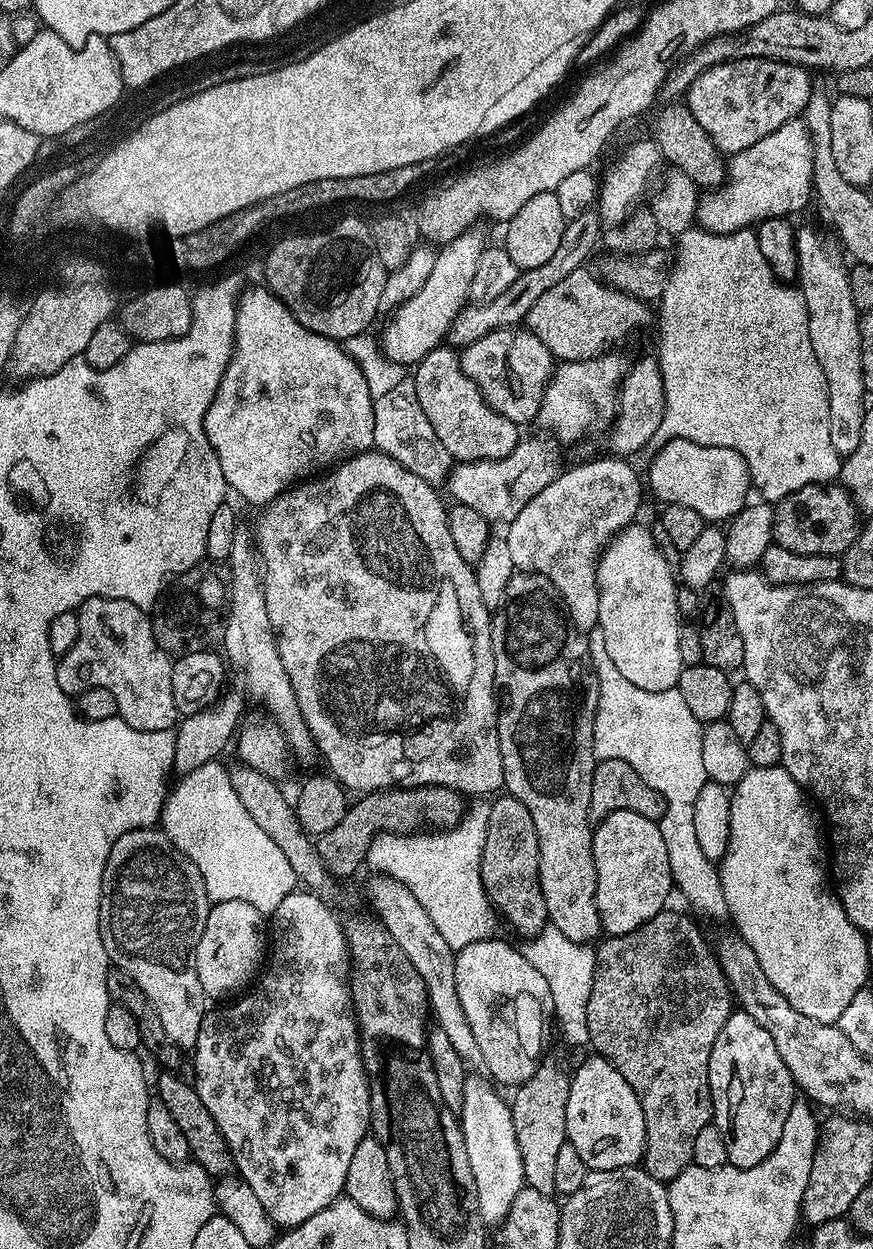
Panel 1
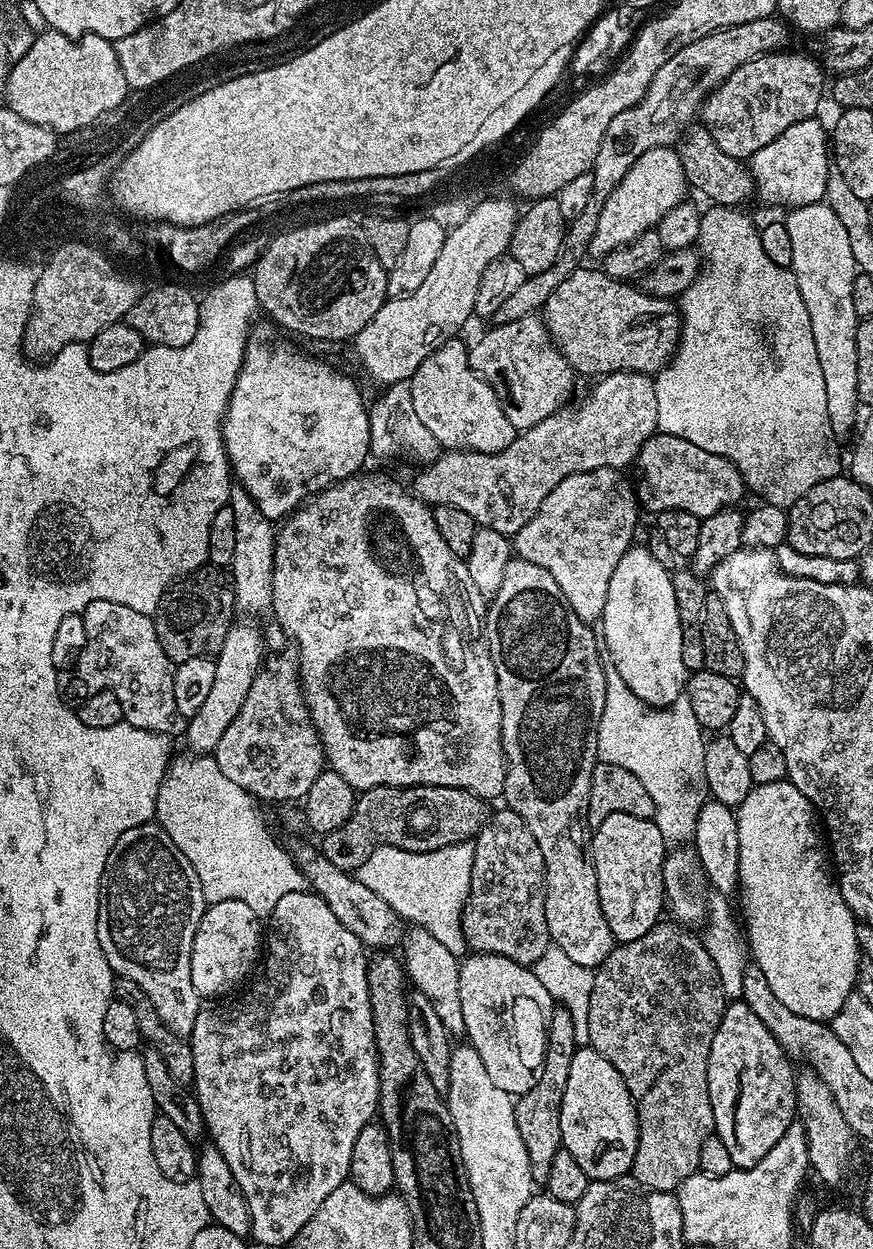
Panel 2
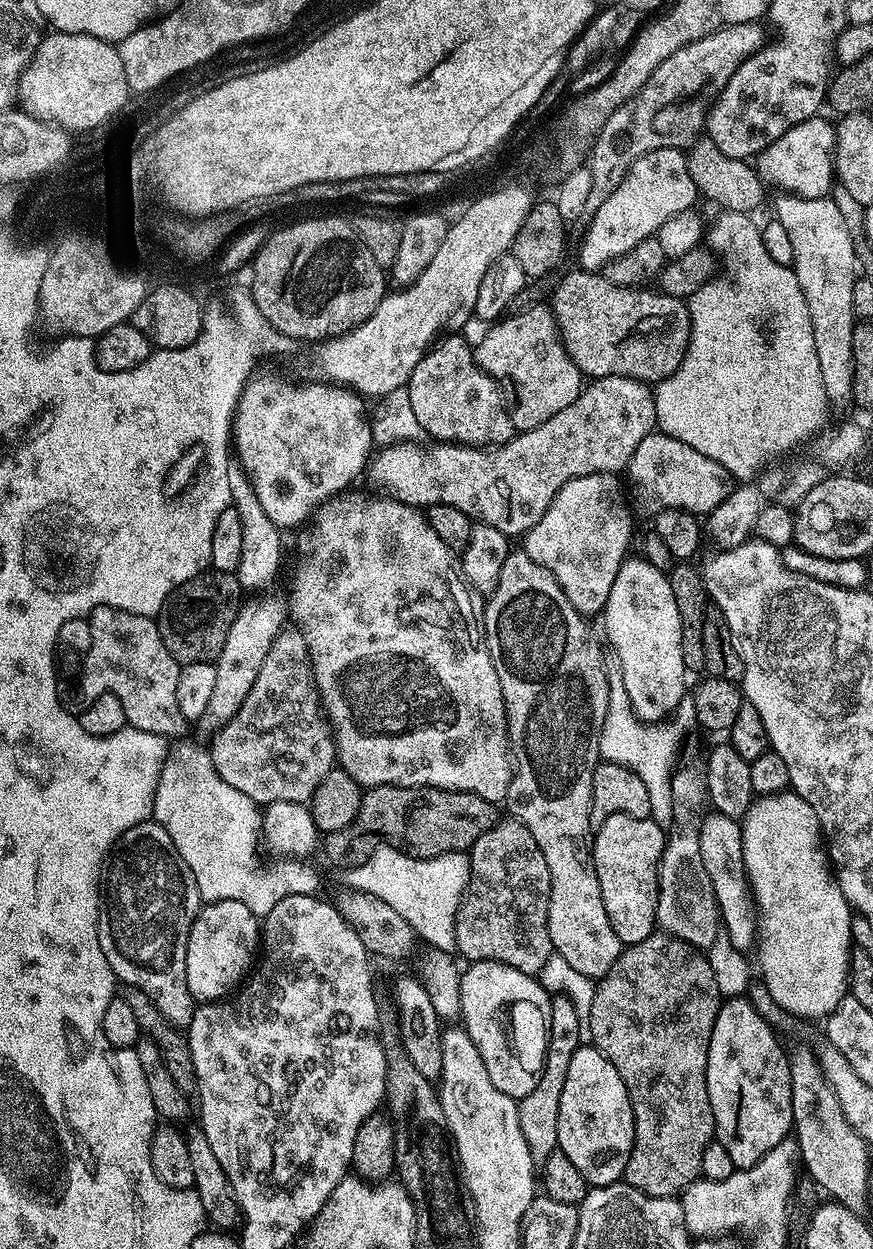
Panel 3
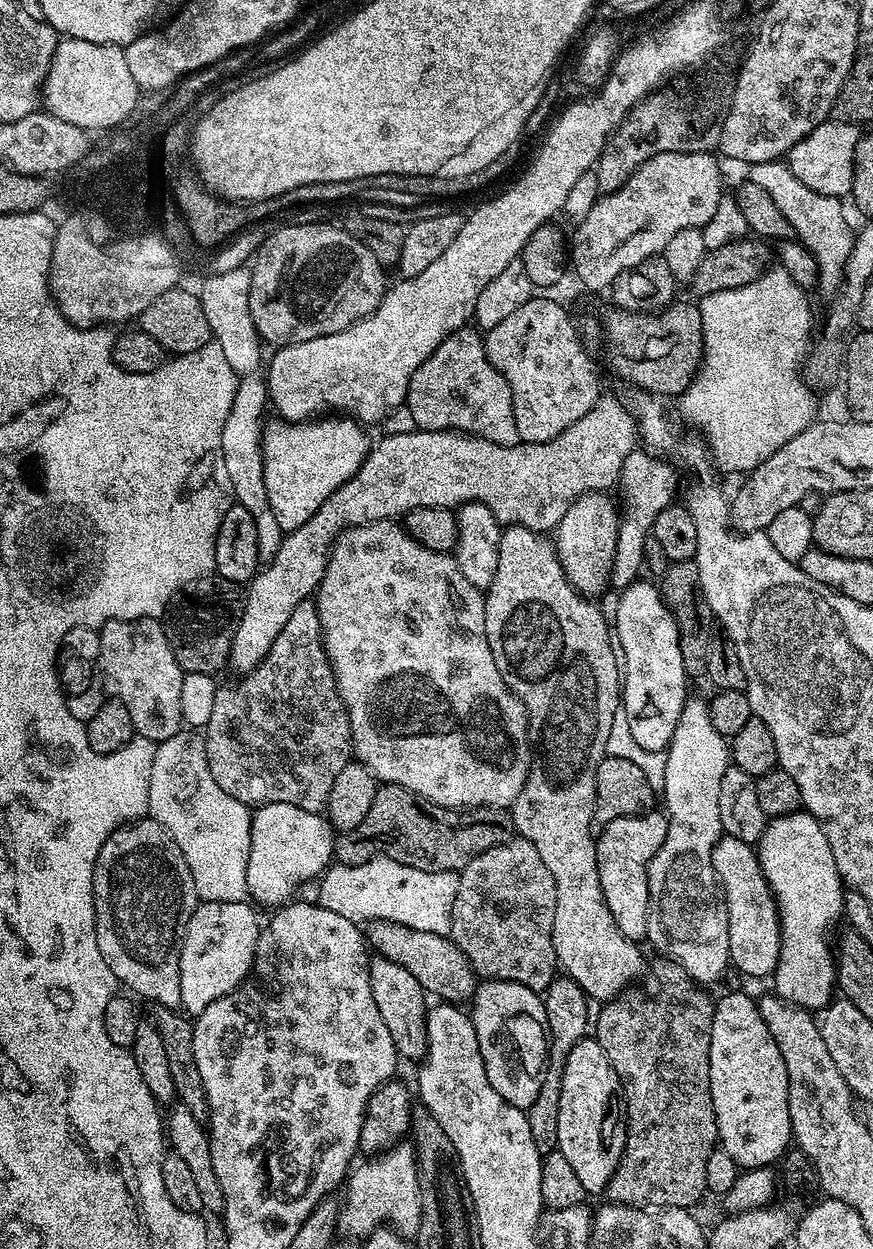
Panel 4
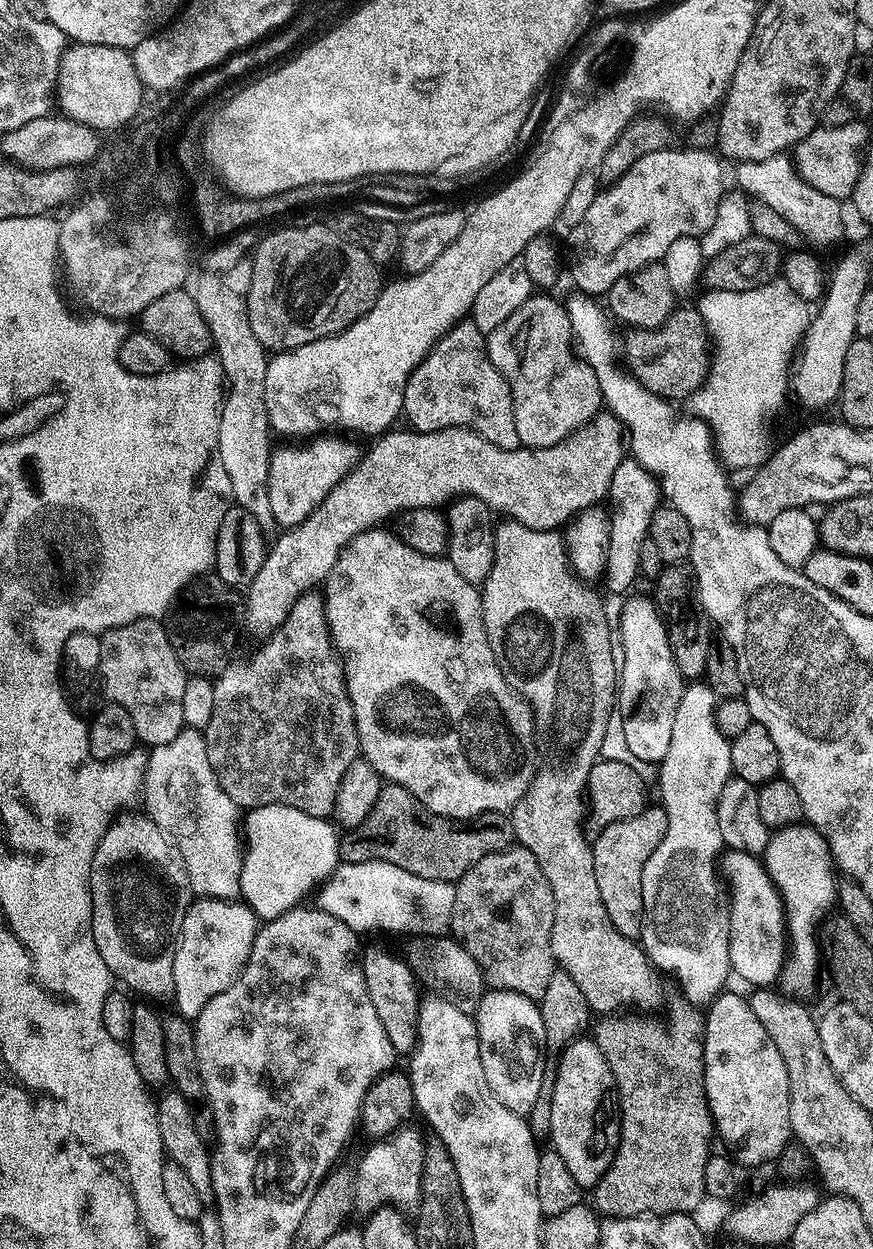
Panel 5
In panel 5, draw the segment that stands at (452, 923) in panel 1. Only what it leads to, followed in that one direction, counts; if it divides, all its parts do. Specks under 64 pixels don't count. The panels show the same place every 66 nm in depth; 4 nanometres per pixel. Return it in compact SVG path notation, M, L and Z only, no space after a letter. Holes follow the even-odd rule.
M387 859L337 864L335 871L319 889L318 907L326 914L331 914L333 918L338 918L338 922L346 922L346 926L350 926L350 930L354 930L357 934L372 932L375 928L381 928L384 932L412 932L416 924L424 932L447 933L451 922L451 910L454 906L455 883L418 878L406 871L403 863L392 863L391 859Z

